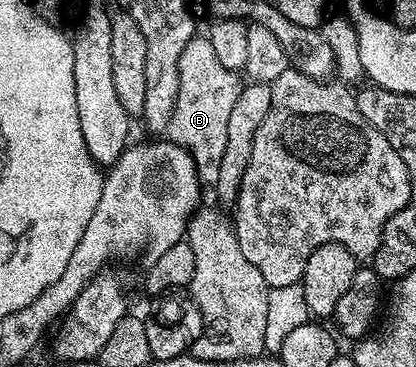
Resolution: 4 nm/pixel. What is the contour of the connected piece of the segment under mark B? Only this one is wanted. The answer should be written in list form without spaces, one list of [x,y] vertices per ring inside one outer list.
[[[198,34],[191,42],[187,42],[187,50],[183,50],[179,58],[179,94],[175,102],[175,110],[171,114],[167,136],[173,143],[189,151],[202,185],[213,186],[217,183],[219,162],[223,162],[223,150],[227,146],[227,121],[231,118],[231,109],[235,106],[235,98],[239,98],[242,87],[242,77],[234,69],[223,66],[223,62],[219,62],[219,57],[215,54],[215,46],[211,46],[208,38]]]

